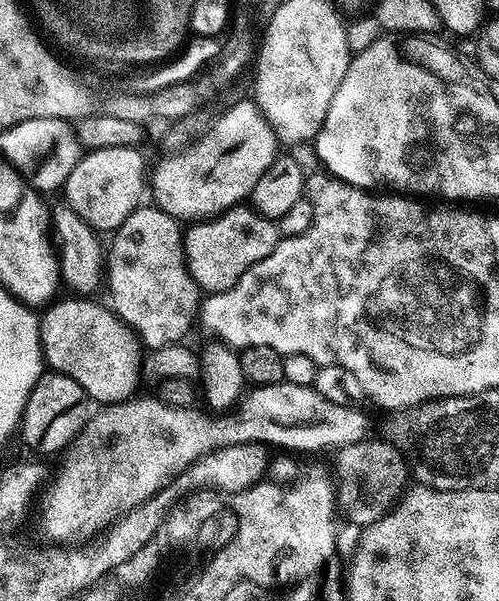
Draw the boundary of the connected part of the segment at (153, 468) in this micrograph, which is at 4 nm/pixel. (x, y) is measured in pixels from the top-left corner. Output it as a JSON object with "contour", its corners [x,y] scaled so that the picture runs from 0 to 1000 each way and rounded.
{"contour":[[[571,632],[553,641],[509,642],[485,666],[487,687],[425,692],[401,681],[349,681],[317,659],[273,657],[184,686],[182,702],[132,749],[126,777],[98,820],[100,899],[150,903],[188,894],[240,859],[323,819],[397,760],[455,740],[553,740],[553,749],[599,755],[631,754],[637,747],[677,750],[739,727],[725,679],[659,671],[629,641],[595,644],[595,637]]]}

